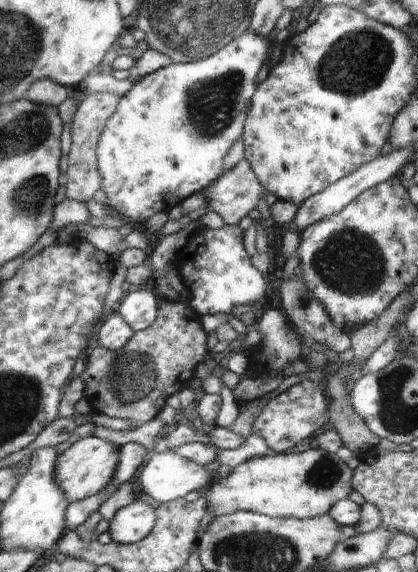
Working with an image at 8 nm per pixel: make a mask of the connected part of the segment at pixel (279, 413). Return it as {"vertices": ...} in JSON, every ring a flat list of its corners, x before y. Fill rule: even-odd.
{"vertices":[[304,380,264,403,255,416,253,434,264,438,266,444,276,453,286,453,304,438,316,436,316,430,329,422,328,398,324,387,311,380]]}

